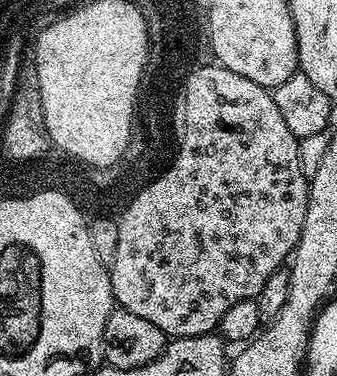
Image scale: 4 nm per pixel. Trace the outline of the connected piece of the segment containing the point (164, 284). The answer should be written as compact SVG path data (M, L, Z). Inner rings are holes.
M201 70L189 82L188 128L183 153L180 154L175 169L172 169L167 177L161 178L160 182L156 182L151 190L145 190L144 194L136 199L132 210L125 215L118 249L114 252L115 260L110 264L108 272L115 305L121 310L134 312L134 316L142 316L142 320L150 320L150 324L162 328L162 332L169 339L213 333L229 308L234 308L234 304L238 304L243 298L255 300L262 292L262 284L266 284L268 277L291 259L292 251L302 236L302 224L306 220L309 181L309 175L305 174L300 163L300 139L294 136L294 132L290 132L286 120L282 120L282 112L278 112L278 104L274 104L272 99L272 90L254 84L254 80L246 80L246 76L237 77L225 70Z

